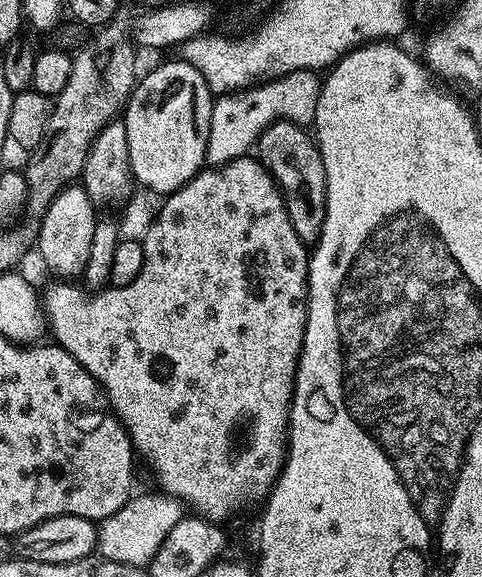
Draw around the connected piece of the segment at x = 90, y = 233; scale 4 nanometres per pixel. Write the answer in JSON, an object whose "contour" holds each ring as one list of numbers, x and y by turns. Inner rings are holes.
{"contour":[[83,186,63,188,54,198,54,202,50,202,46,214,39,220,38,248,40,244,40,256,56,278,83,277,86,258,90,258,90,242,94,238,97,219,98,209]]}

